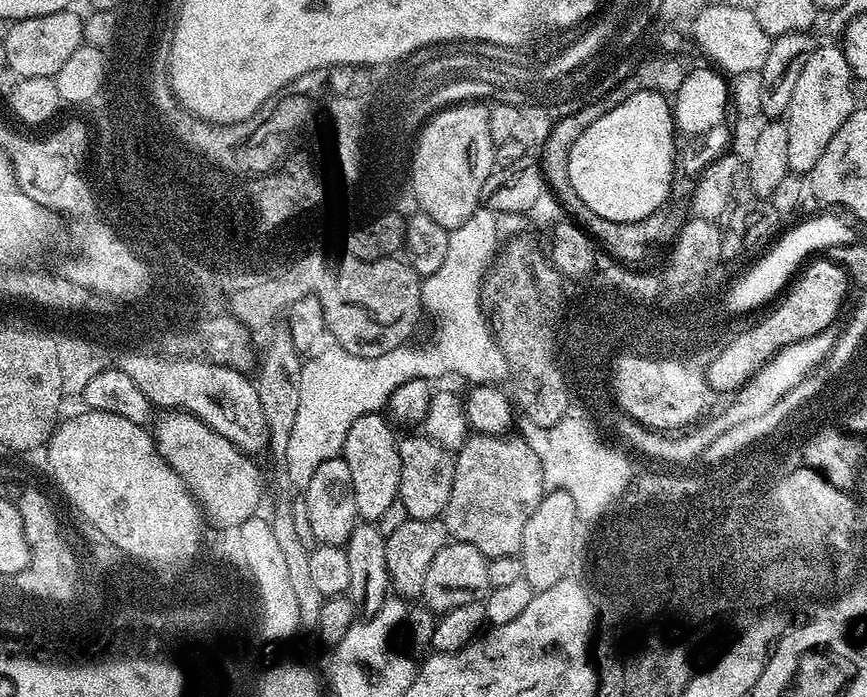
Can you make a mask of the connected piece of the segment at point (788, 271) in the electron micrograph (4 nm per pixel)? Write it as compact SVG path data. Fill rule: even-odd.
M835 213L816 214L809 224L800 224L797 227L790 228L786 238L779 242L780 246L777 246L768 258L764 258L752 272L744 274L741 281L730 285L724 301L724 312L733 313L740 312L740 310L749 310L750 313L753 313L761 309L760 306L772 298L774 300L789 285L793 276L813 254L821 253L818 251L834 246L847 247L850 245L851 229L844 224L839 215L835 214L834 216L832 214Z

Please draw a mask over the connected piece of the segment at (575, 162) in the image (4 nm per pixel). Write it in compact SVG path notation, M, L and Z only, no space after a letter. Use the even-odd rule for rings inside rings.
M661 92L630 94L626 102L614 106L614 110L602 114L598 122L591 124L586 134L574 142L574 150L570 150L570 182L574 190L578 190L578 198L582 198L594 214L602 214L602 218L619 224L638 222L666 202L675 167L673 105Z

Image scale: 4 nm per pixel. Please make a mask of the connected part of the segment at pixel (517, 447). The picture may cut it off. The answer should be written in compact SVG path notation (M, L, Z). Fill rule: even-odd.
M469 435L455 453L454 490L442 517L453 541L469 544L492 560L515 557L523 549L526 526L546 495L538 455L525 439L512 435Z

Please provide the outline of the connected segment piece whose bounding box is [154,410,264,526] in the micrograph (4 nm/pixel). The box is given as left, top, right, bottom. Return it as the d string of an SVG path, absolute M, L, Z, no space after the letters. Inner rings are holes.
M168 410L162 416L154 424L156 446L190 490L196 490L203 498L210 518L216 524L230 526L255 516L257 506L263 501L258 491L264 487L262 474L253 461L255 459L188 412Z

